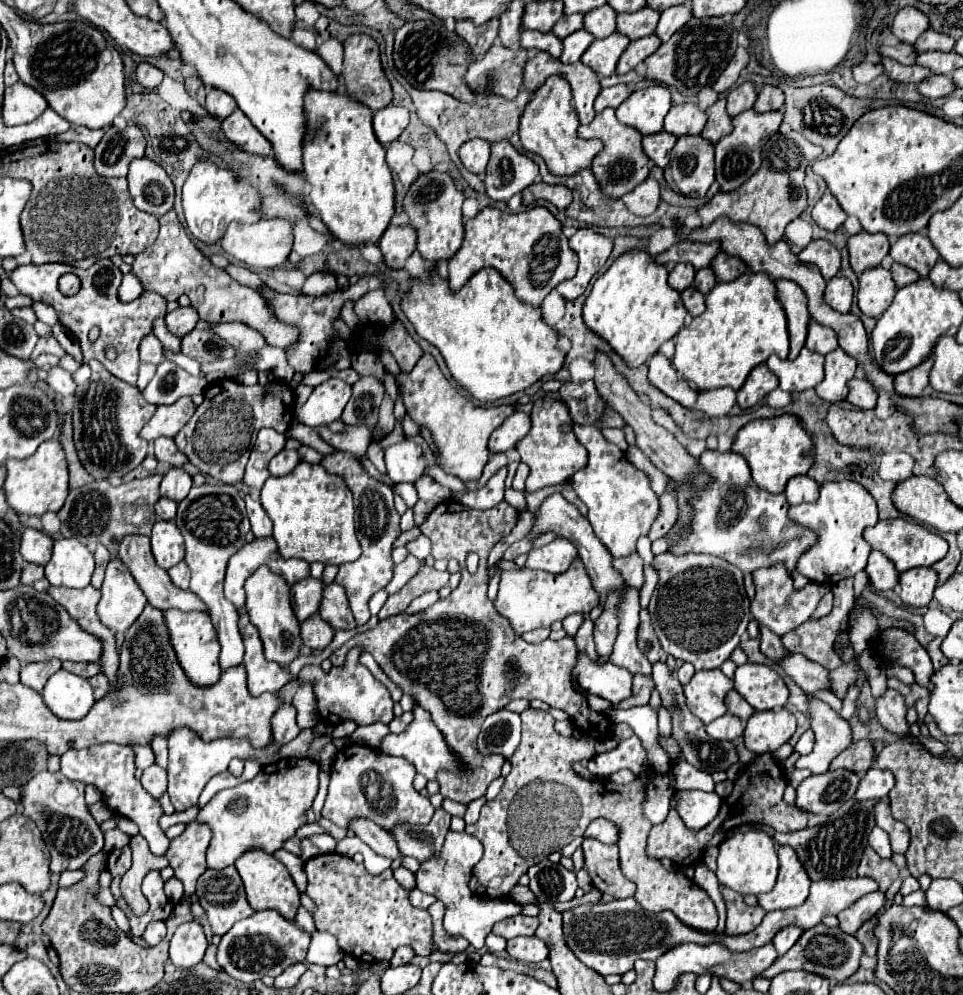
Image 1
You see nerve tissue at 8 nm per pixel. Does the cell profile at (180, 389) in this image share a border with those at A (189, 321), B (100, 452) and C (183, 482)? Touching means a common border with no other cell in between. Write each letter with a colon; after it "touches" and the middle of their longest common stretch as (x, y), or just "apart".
A: apart
B: touches (147, 401)
C: apart

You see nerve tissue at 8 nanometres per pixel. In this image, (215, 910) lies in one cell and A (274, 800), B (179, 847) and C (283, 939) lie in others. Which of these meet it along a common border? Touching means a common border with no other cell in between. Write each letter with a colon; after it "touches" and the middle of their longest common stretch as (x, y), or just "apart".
A: touches (221, 868)
B: touches (198, 878)
C: touches (236, 922)

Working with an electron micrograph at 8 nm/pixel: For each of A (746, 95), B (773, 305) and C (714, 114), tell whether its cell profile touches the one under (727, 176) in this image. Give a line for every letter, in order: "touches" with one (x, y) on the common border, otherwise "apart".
A: touches (742, 112)
B: apart
C: touches (726, 134)

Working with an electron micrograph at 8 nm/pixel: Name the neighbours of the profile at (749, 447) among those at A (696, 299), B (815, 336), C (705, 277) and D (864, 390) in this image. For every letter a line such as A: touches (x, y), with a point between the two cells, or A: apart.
A: apart
B: apart
C: apart
D: apart

